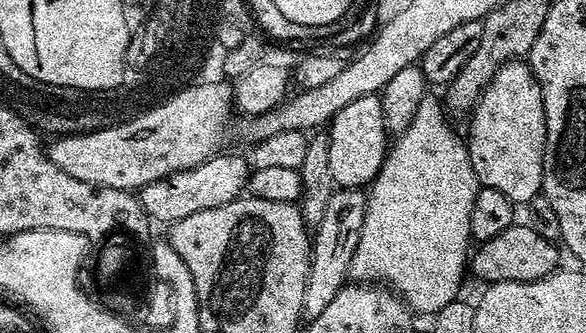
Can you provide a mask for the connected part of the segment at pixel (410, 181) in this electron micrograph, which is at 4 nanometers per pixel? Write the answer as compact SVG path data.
M428 94L423 97L413 122L409 122L407 129L394 137L381 170L369 185L365 222L361 222L357 250L353 250L349 273L352 281L367 286L386 286L394 295L400 296L415 314L437 313L441 306L449 306L449 302L460 295L463 271L468 271L469 249L473 244L469 218L481 187L464 137L451 129L452 121L445 115L444 105L440 101L438 104L433 96Z

